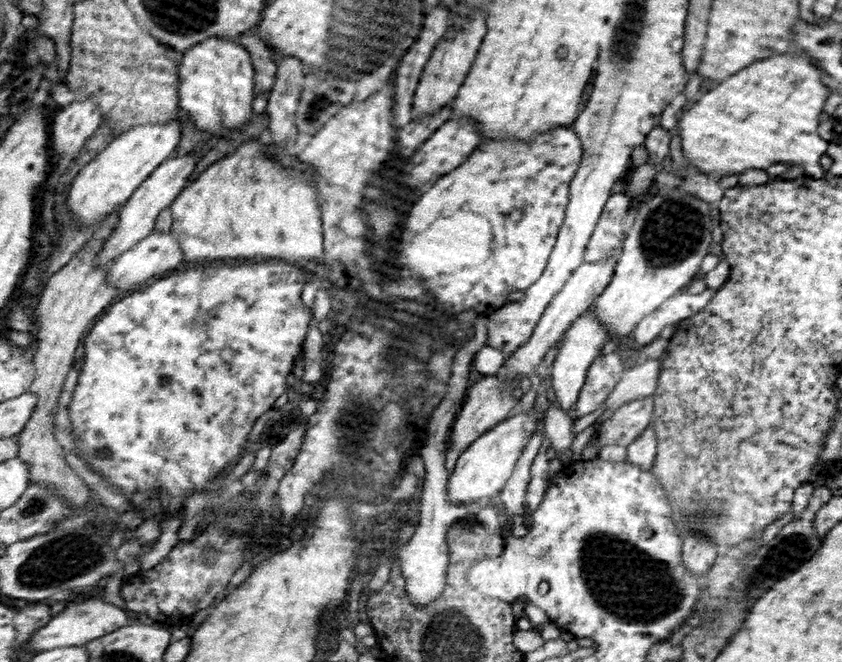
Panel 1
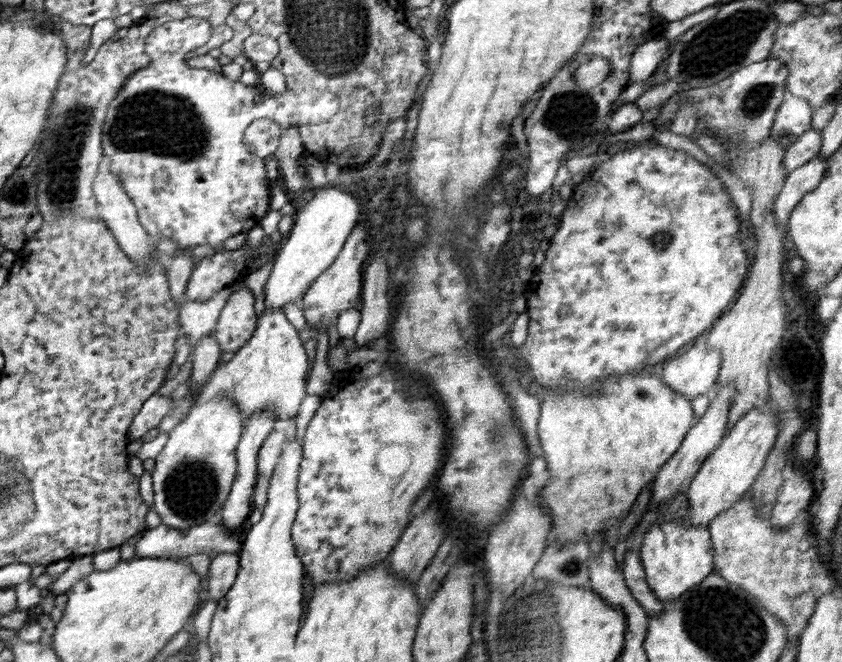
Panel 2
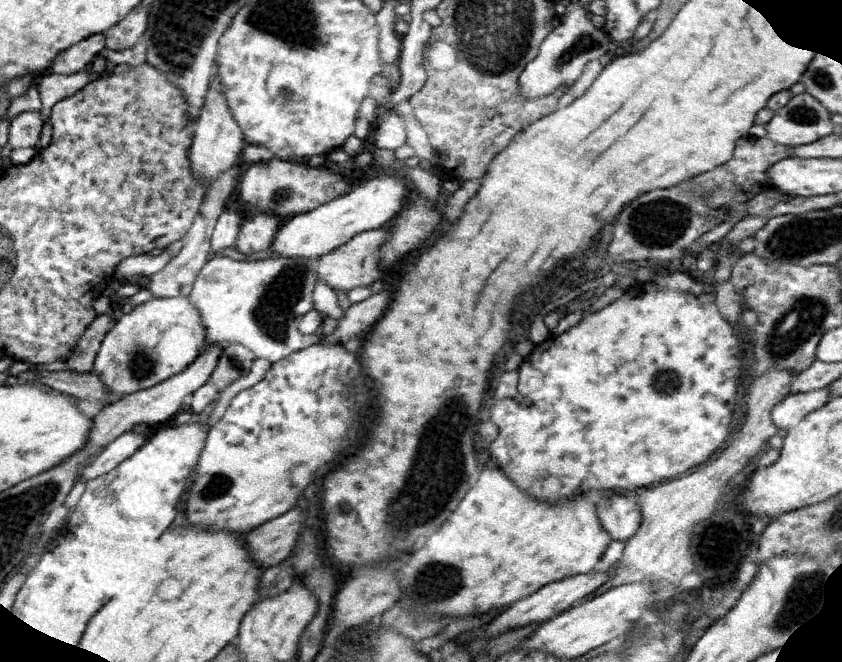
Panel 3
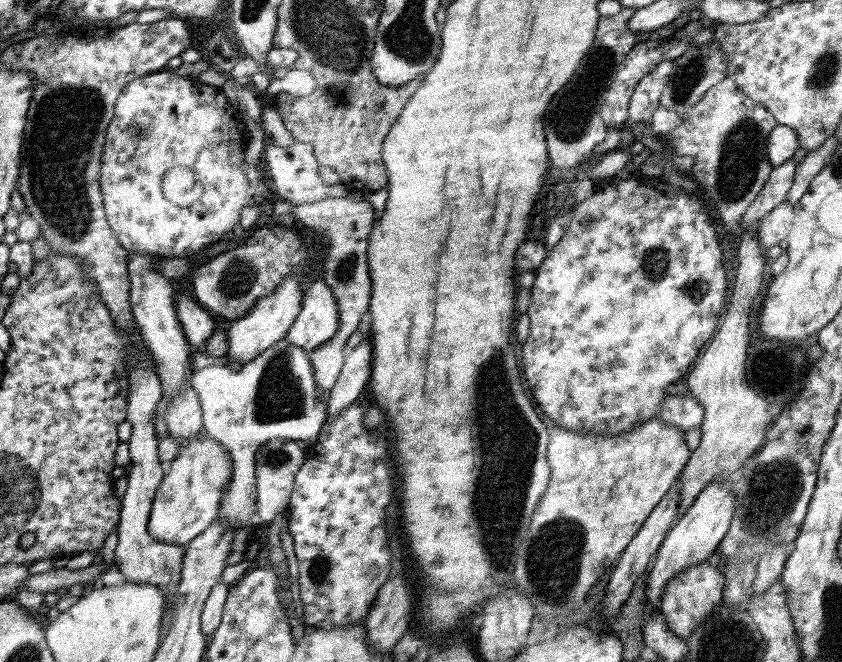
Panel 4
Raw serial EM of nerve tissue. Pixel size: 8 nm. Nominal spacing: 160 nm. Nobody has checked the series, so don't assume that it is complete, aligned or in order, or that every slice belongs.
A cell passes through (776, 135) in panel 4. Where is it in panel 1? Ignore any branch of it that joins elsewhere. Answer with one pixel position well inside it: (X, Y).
(7, 481)

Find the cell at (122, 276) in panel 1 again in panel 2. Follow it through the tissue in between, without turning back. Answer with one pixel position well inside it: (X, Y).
(694, 372)

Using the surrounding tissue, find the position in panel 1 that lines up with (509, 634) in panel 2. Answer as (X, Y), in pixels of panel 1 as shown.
(391, 17)

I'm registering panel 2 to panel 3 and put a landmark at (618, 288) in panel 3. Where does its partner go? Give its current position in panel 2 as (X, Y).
(570, 195)

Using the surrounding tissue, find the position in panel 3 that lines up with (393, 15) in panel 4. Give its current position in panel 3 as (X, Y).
(556, 44)

